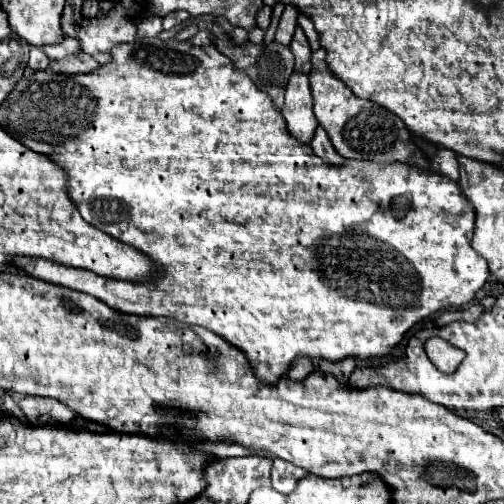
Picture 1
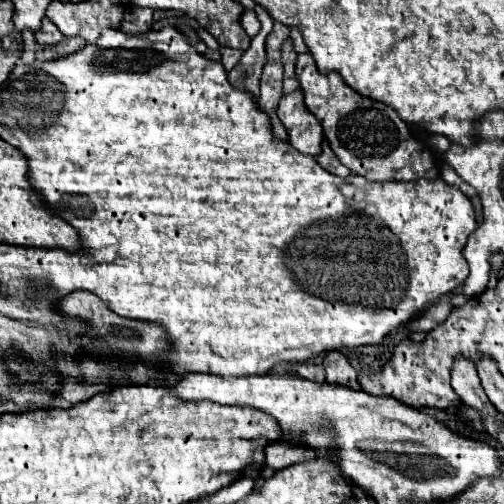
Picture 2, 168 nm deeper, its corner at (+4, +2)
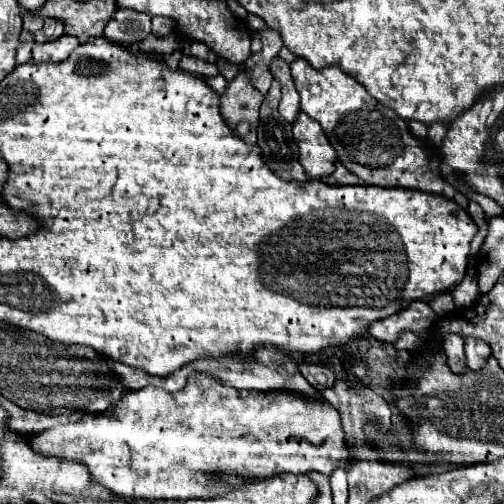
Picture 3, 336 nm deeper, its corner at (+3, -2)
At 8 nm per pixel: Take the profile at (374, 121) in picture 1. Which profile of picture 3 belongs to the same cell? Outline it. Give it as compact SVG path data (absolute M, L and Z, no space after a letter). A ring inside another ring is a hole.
M297 58L291 64L291 74L295 88L301 96L299 108L317 120L327 134L331 146L337 150L339 162L353 174L365 180L365 184L375 186L401 186L411 190L423 190L437 196L445 196L453 202L457 202L479 226L477 236L471 242L471 254L477 254L485 236L487 236L487 222L481 206L473 200L469 200L465 194L455 192L447 180L439 172L439 162L431 160L431 172L421 172L419 162L407 158L407 152L415 152L417 140L409 132L407 120L397 116L391 108L379 104L371 94L351 76L347 76L339 66L325 66L315 70L307 60Z

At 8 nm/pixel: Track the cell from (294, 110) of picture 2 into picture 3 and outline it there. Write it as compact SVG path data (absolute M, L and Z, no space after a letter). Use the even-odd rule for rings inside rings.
M301 112L293 124L293 138L299 146L299 162L311 178L321 180L323 176L335 172L337 154L335 148L327 142L319 122L307 118L307 114Z

